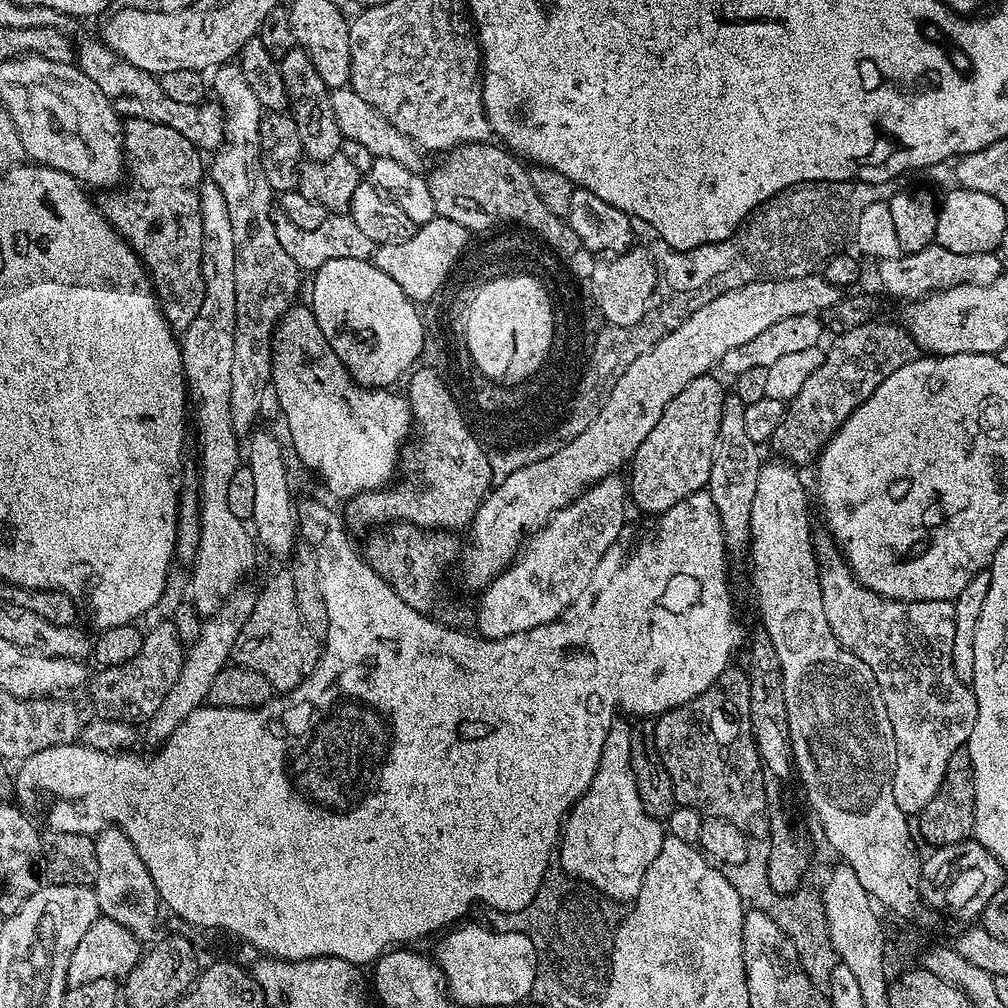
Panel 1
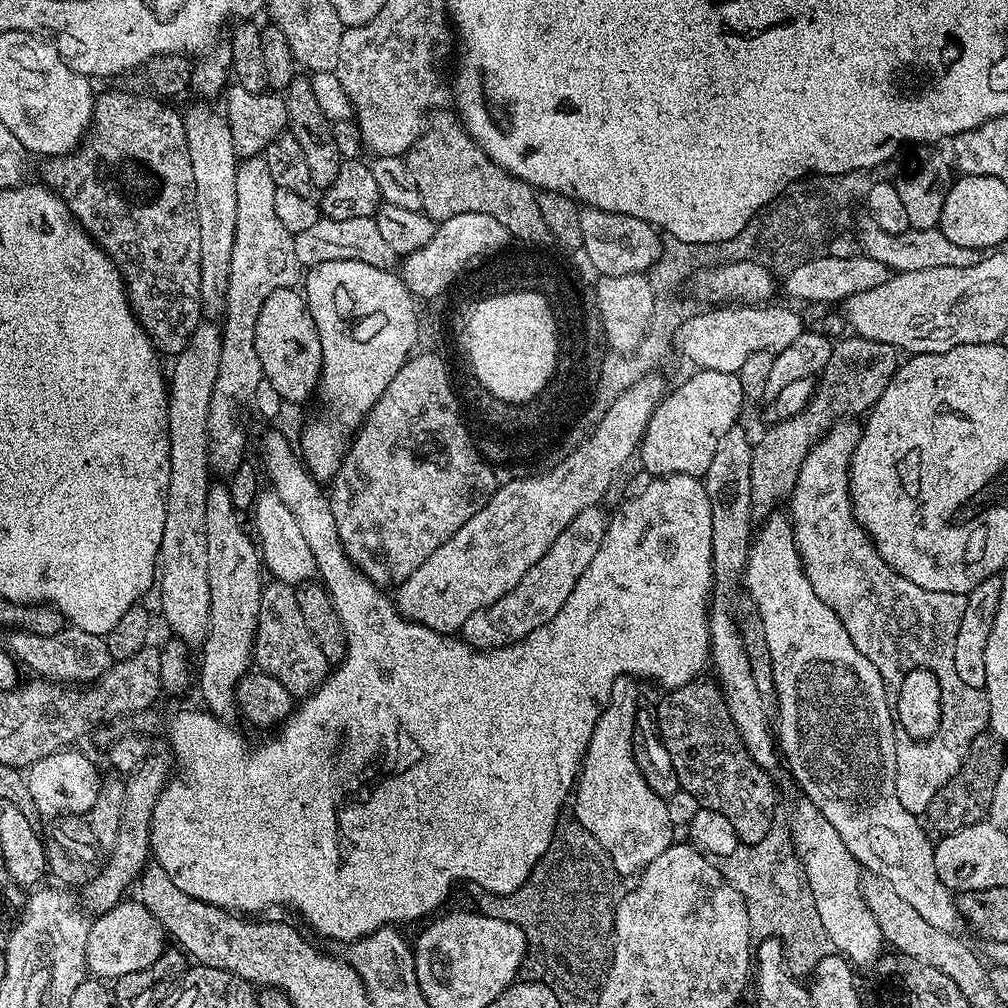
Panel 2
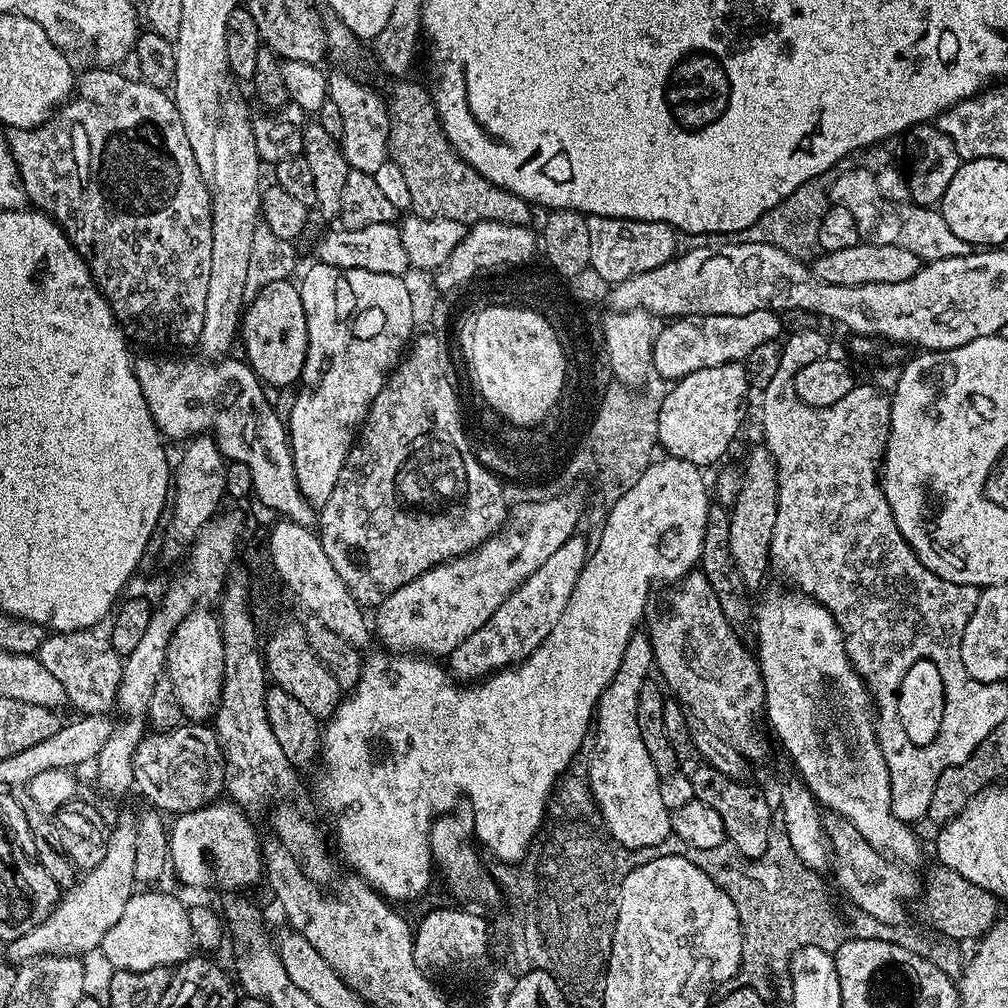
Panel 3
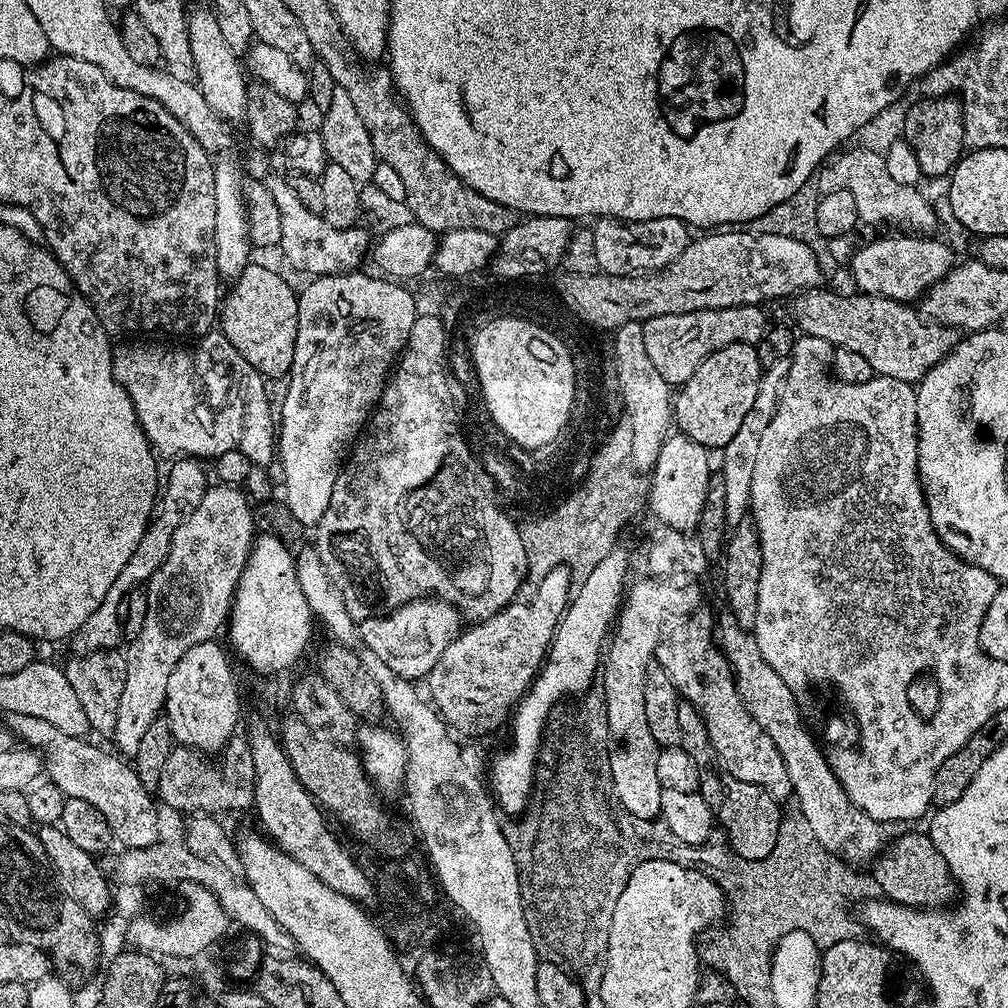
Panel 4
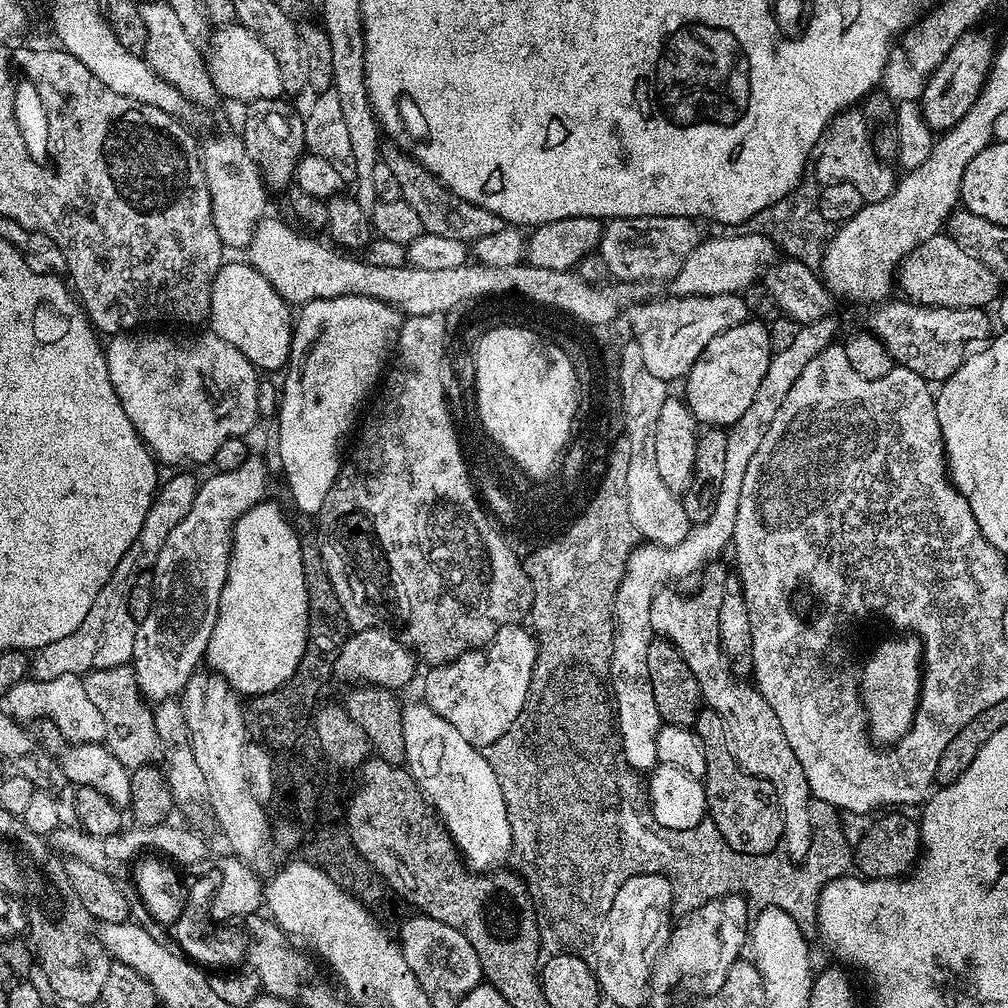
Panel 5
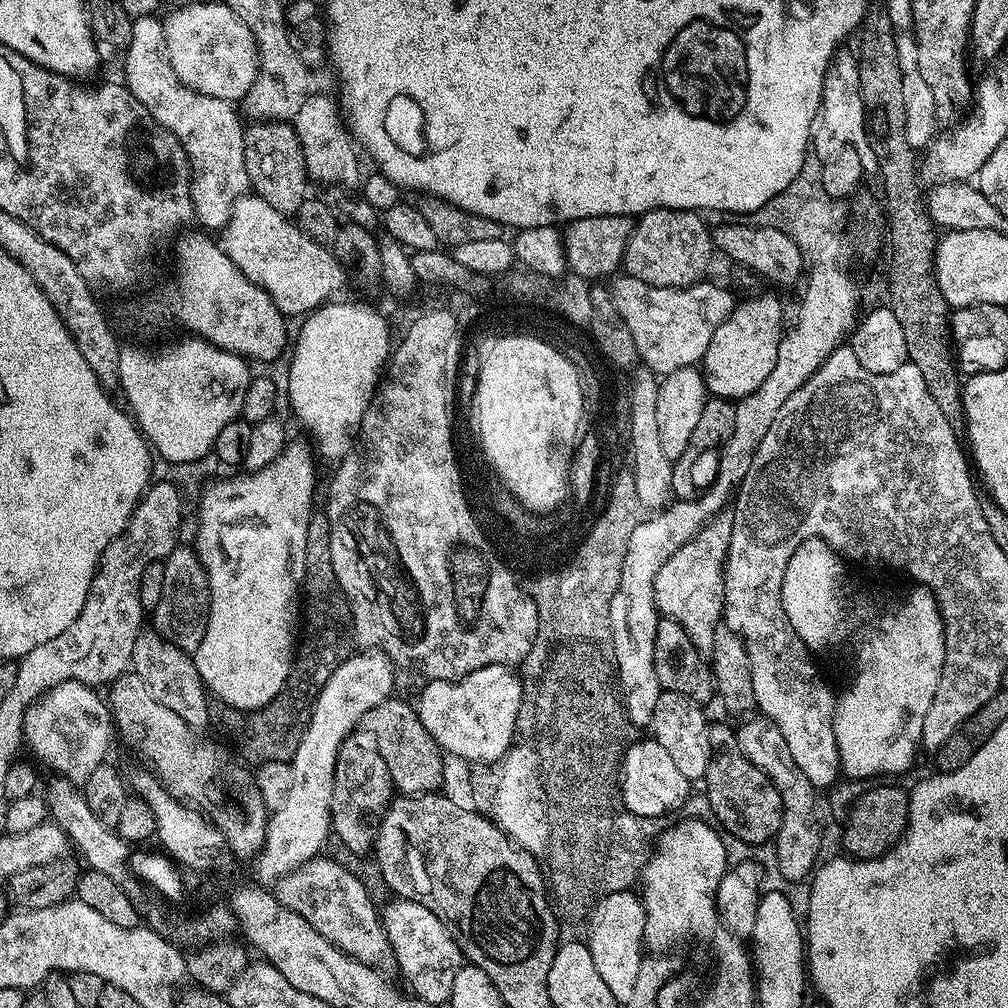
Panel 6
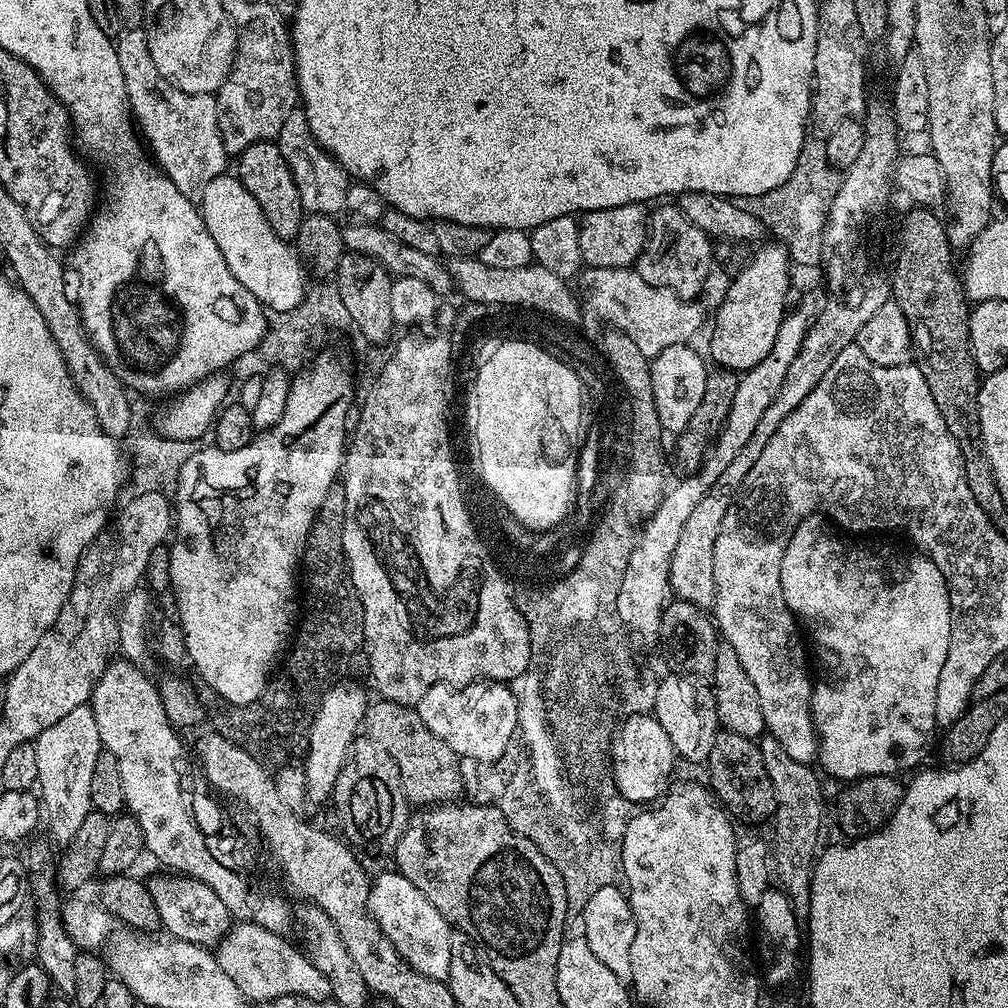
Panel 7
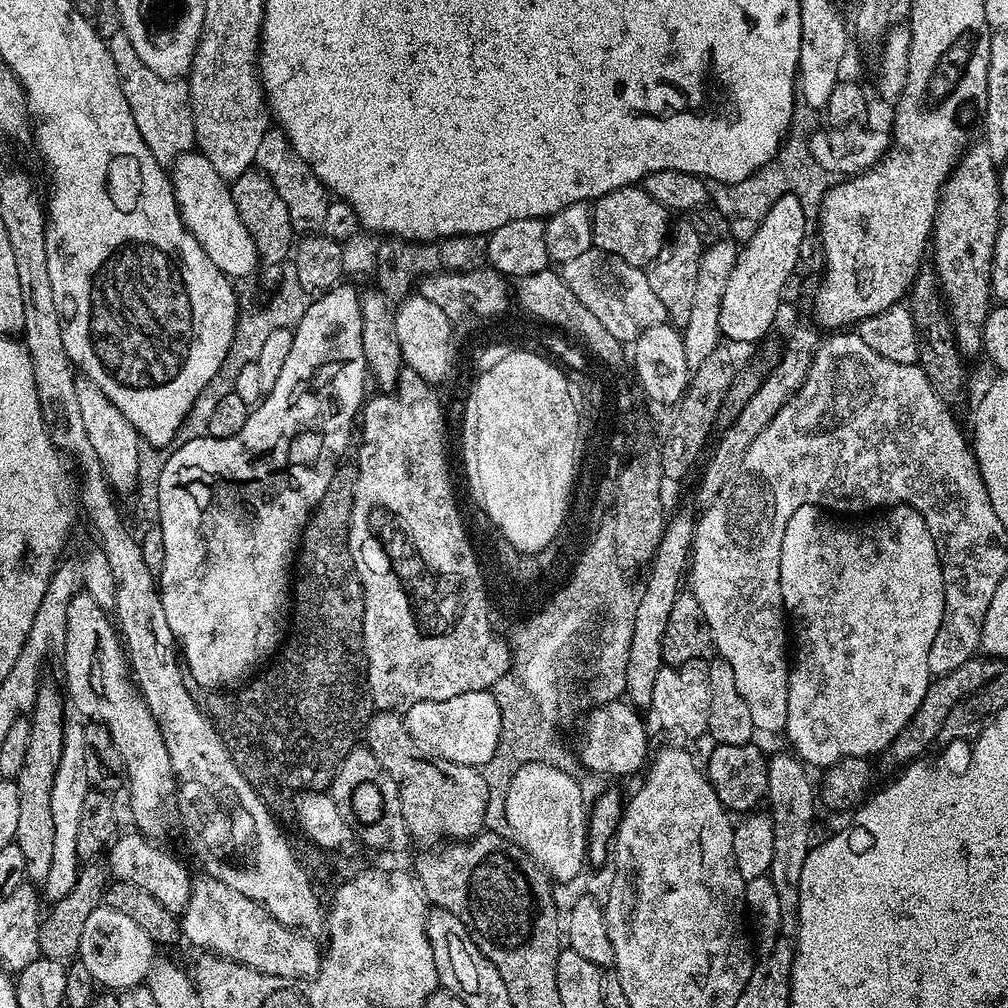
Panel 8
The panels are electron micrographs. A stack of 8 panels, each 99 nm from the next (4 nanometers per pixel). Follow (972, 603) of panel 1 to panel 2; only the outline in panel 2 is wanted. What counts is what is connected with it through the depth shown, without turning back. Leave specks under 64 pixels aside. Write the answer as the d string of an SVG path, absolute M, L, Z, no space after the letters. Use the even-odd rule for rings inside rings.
M792 488L792 533L806 578L814 586L814 594L838 614L842 626L850 634L850 642L878 666L889 701L894 702L894 742L896 743L896 793L898 802L917 818L923 817L930 798L942 790L945 782L962 766L972 751L974 738L988 728L988 698L983 689L986 682L986 638L994 624L1000 601L1000 581L993 578L974 586L972 592L950 594L922 590L888 567L872 537L852 514L852 497L844 500L844 488ZM916 671L929 672L936 679L936 688L928 688L920 696L916 708L904 708L908 700L900 696L904 683Z

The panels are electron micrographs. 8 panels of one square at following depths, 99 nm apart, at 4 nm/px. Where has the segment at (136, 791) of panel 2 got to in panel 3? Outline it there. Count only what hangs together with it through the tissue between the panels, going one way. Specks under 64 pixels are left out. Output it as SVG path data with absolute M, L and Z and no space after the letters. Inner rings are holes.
M122 812L113 821L108 833L106 856L98 866L87 872L72 884L56 904L49 917L41 919L38 927L16 937L6 948L9 963L19 966L38 956L81 957L86 952L101 947L106 932L121 917L126 903L135 893L138 821L135 814ZM85 876L85 877L84 877Z

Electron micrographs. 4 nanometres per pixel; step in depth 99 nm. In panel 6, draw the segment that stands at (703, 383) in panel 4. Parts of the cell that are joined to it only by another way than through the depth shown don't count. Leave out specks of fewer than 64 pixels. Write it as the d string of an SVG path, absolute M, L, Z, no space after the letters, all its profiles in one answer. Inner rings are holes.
M770 293L752 296L733 307L732 313L714 330L702 361L702 375L707 391L720 400L739 402L766 382L778 358L778 346L786 331L784 308Z

